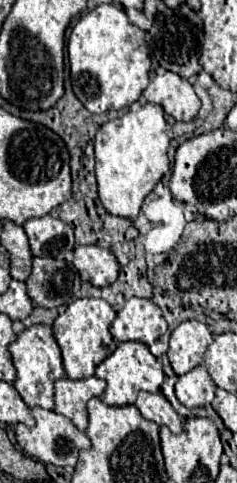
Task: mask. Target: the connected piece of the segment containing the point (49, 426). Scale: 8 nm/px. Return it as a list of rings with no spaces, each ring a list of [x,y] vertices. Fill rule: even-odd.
[[[32,408],[32,416],[36,424],[32,428],[26,428],[24,424],[16,426],[16,440],[24,454],[44,462],[44,464],[54,464],[54,466],[76,466],[78,462],[78,452],[84,448],[90,448],[90,440],[84,432],[80,432],[72,420],[68,420],[62,414],[56,414],[52,410],[44,408]]]

